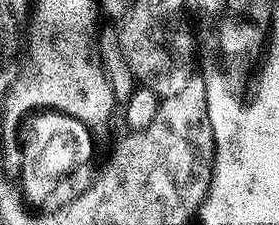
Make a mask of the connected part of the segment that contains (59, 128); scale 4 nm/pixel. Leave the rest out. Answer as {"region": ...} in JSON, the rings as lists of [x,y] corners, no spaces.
{"region":[[[46,108],[32,113],[24,121],[26,122],[21,132],[20,190],[28,205],[39,208],[48,203],[59,179],[68,177],[79,168],[75,166],[92,160],[95,150],[92,136],[94,133],[76,117],[65,116]]]}

